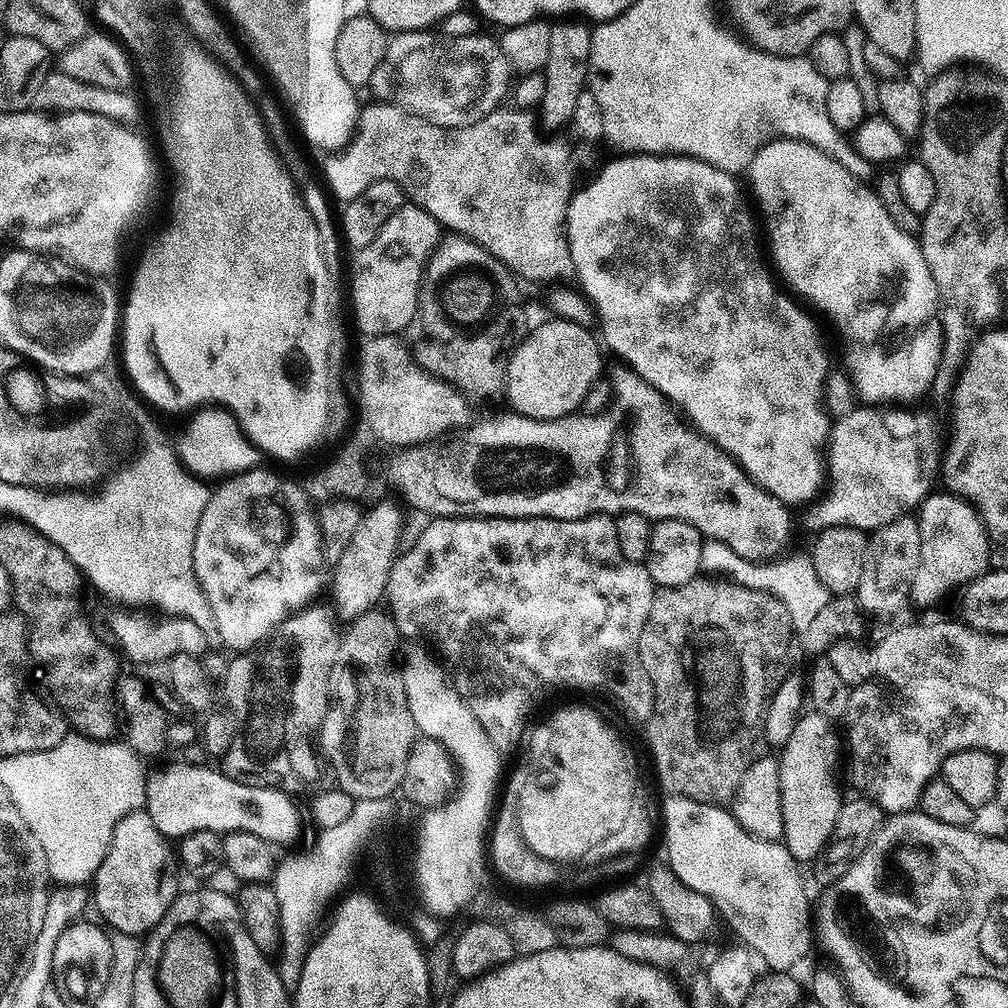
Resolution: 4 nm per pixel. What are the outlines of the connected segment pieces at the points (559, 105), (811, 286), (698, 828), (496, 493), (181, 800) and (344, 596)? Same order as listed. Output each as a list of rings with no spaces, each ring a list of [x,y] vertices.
[[[556,22],[552,24],[550,58],[542,70],[546,78],[546,94],[542,94],[542,102],[538,105],[538,124],[541,129],[567,129],[571,125],[574,105],[578,103],[578,94],[586,91],[591,41],[592,28],[587,23]]]
[[[775,139],[768,141],[766,144],[764,144],[762,148],[758,150],[752,164],[749,165],[749,167],[746,169],[746,177],[747,176],[749,182],[752,183],[753,193],[751,192],[751,195],[754,197],[755,207],[758,209],[758,212],[758,207],[760,207],[760,212],[762,215],[764,215],[764,224],[766,227],[768,227],[769,249],[767,248],[767,251],[770,253],[771,263],[774,265],[774,268],[774,263],[776,263],[777,269],[775,268],[775,271],[778,273],[778,276],[778,271],[780,271],[781,276],[779,276],[779,279],[781,281],[783,281],[782,279],[784,279],[785,282],[789,284],[789,286],[787,285],[787,287],[791,289],[791,291],[795,293],[795,295],[799,297],[799,299],[803,301],[805,305],[813,304],[813,306],[816,307],[818,311],[825,312],[825,314],[828,315],[829,322],[832,323],[834,327],[836,327],[836,332],[838,335],[840,335],[841,342],[844,343],[845,365],[843,364],[843,367],[846,369],[848,376],[852,380],[852,386],[856,390],[857,397],[859,397],[859,399],[868,406],[904,406],[909,403],[907,400],[916,400],[919,398],[920,395],[923,394],[923,392],[927,393],[929,389],[931,389],[932,383],[934,382],[934,374],[936,373],[936,371],[938,370],[938,366],[940,365],[940,355],[942,354],[942,346],[944,345],[944,332],[942,331],[942,329],[940,329],[940,295],[938,294],[938,290],[936,289],[934,278],[930,274],[930,266],[926,266],[926,258],[924,257],[924,255],[922,254],[922,250],[920,249],[919,239],[917,239],[917,237],[913,235],[913,233],[903,232],[902,230],[898,230],[898,226],[894,226],[894,218],[890,218],[890,214],[886,214],[886,206],[882,206],[882,202],[879,198],[877,198],[875,191],[873,191],[873,189],[869,187],[869,185],[867,188],[867,186],[864,185],[867,183],[865,183],[865,181],[861,179],[861,177],[853,176],[852,173],[845,170],[833,156],[827,156],[826,153],[823,152],[823,150],[816,148],[814,145],[808,144],[806,141],[792,139]]]
[[[665,795],[664,848],[668,851],[667,867],[671,868],[690,890],[698,890],[724,915],[739,943],[753,948],[773,972],[788,972],[814,948],[814,908],[808,904],[808,892],[800,877],[801,865],[792,857],[783,843],[752,836],[732,816],[727,807],[719,804],[694,802],[685,796]]]
[[[619,366],[610,373],[612,381],[612,403],[596,416],[573,414],[554,418],[553,420],[535,420],[520,416],[517,412],[504,410],[501,416],[488,416],[485,420],[469,423],[463,428],[455,429],[451,434],[435,442],[427,444],[413,444],[410,448],[402,448],[393,451],[388,460],[388,480],[396,487],[395,495],[404,496],[403,503],[409,509],[417,508],[426,510],[430,518],[441,516],[505,516],[506,518],[526,518],[527,516],[545,516],[555,520],[581,520],[587,516],[603,516],[605,514],[619,514],[621,512],[633,512],[642,514],[653,522],[657,520],[681,520],[690,522],[705,538],[709,540],[721,540],[734,554],[738,554],[744,560],[768,562],[779,557],[785,551],[788,539],[792,536],[792,516],[789,505],[783,504],[774,494],[770,494],[762,486],[755,484],[744,467],[729,456],[714,441],[696,431],[691,423],[686,422],[685,417],[674,407],[672,401],[663,396],[650,382],[641,378],[635,370],[627,366]]]
[[[176,762],[147,773],[146,800],[144,810],[150,814],[154,826],[160,833],[170,840],[178,840],[198,830],[210,830],[211,832],[246,832],[256,834],[264,841],[281,846],[290,840],[297,838],[302,824],[300,812],[289,793],[278,791],[277,788],[264,788],[246,786],[216,768],[208,768],[200,764],[188,762]]]
[[[384,500],[361,515],[358,530],[354,530],[354,538],[350,538],[350,546],[342,550],[342,558],[334,561],[333,568],[336,569],[330,572],[330,588],[332,584],[332,600],[336,603],[334,612],[341,621],[357,620],[359,616],[373,611],[379,600],[381,603],[385,599],[390,570],[397,558],[402,537],[401,505],[392,500]]]

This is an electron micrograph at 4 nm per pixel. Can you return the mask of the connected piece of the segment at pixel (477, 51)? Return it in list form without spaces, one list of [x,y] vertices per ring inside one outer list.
[[[432,30],[397,32],[374,73],[379,99],[443,128],[473,124],[505,103],[514,80],[499,43],[483,34],[445,36]]]

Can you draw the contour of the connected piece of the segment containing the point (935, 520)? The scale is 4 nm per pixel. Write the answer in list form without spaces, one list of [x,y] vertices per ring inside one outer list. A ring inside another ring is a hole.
[[[936,490],[925,496],[918,509],[918,519],[922,550],[912,583],[911,603],[928,608],[955,588],[963,589],[989,571],[988,532],[976,509],[947,490]]]

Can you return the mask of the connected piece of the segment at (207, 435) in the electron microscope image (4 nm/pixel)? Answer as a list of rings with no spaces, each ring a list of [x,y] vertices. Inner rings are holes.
[[[206,406],[193,413],[180,442],[176,444],[181,464],[204,480],[224,478],[261,465],[262,453],[240,428],[235,416],[219,406]],[[244,450],[248,452],[245,458]]]

